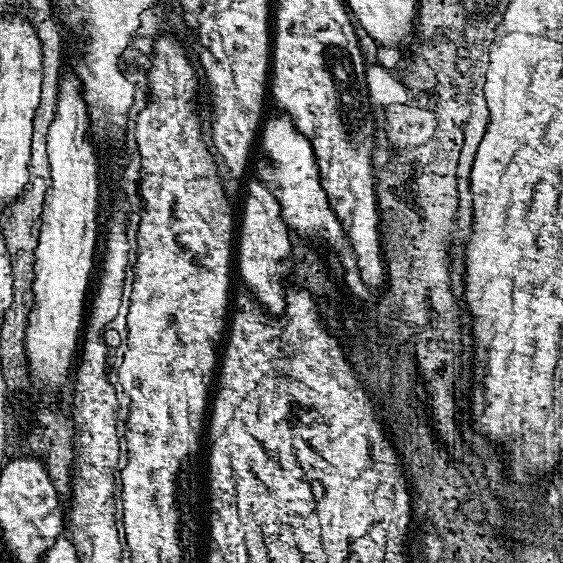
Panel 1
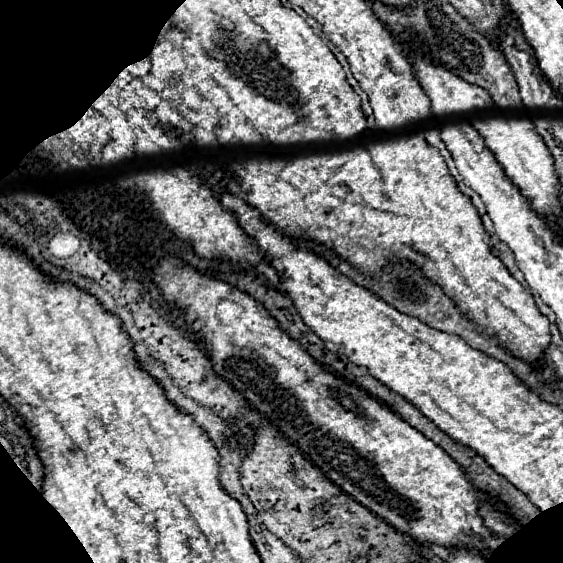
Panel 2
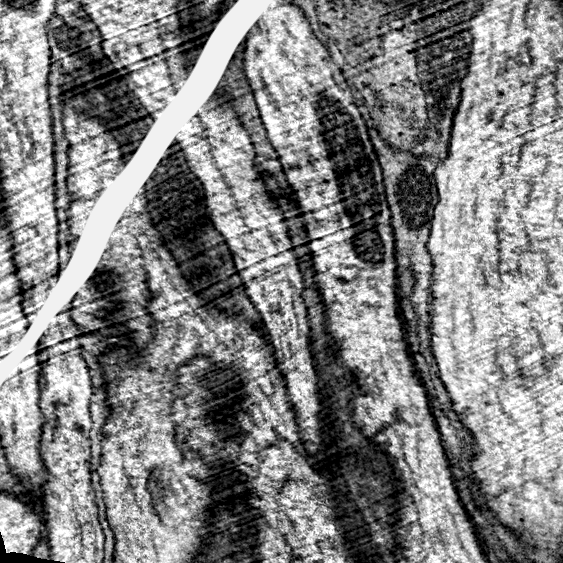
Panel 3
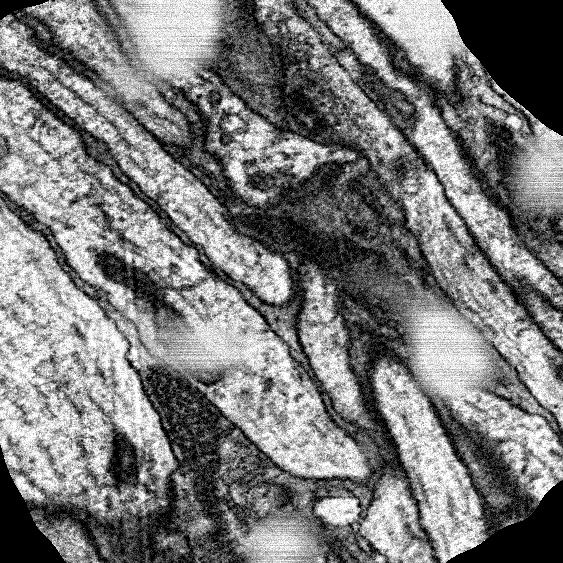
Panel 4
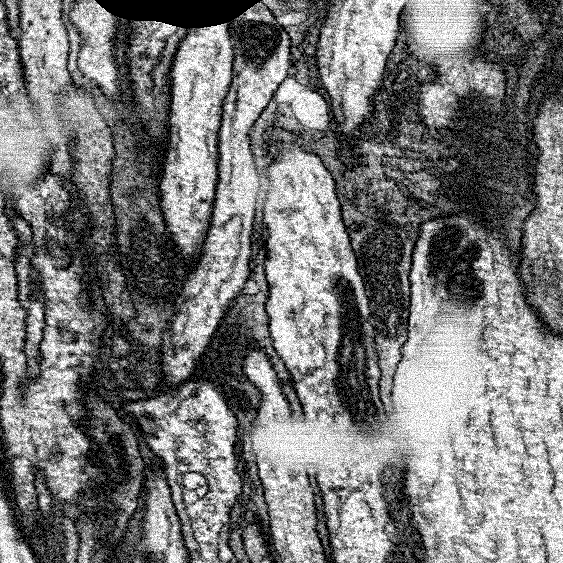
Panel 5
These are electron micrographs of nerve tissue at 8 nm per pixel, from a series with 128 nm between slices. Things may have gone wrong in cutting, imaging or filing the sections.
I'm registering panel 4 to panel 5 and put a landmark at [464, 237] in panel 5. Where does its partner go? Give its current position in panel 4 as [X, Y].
[130, 475]

